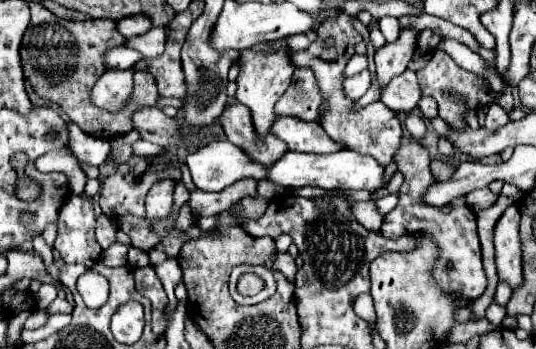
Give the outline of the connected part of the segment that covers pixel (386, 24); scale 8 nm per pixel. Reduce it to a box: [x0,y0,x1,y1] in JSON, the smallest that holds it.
[380,17,400,41]

